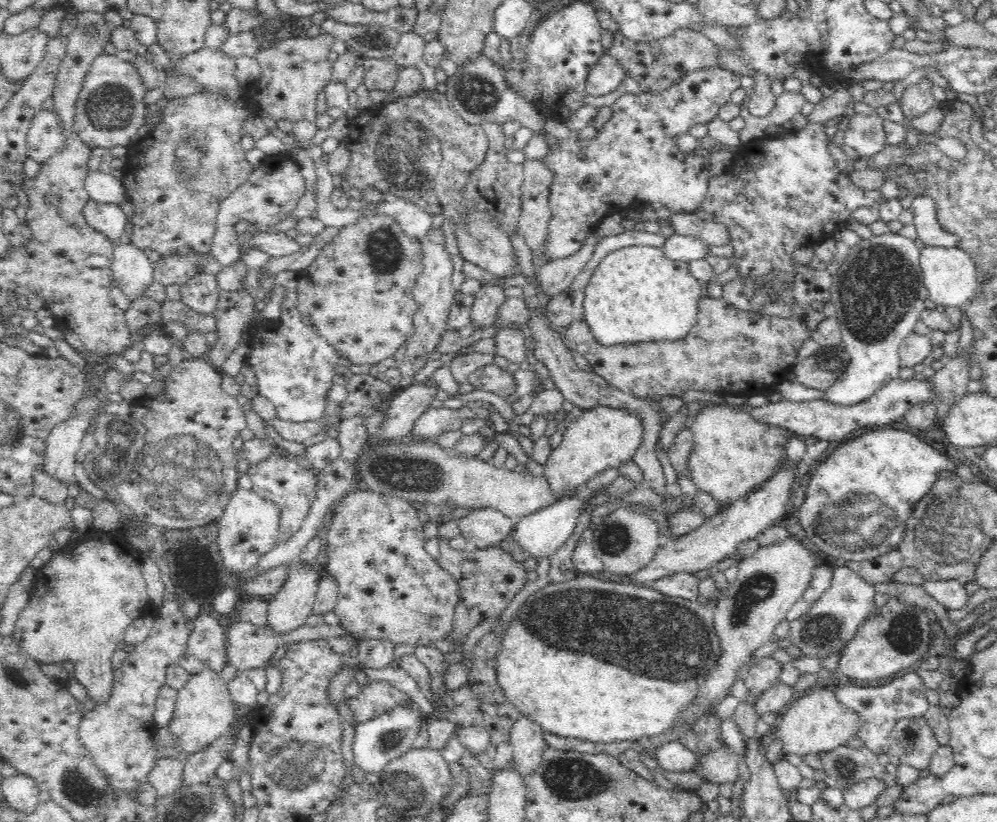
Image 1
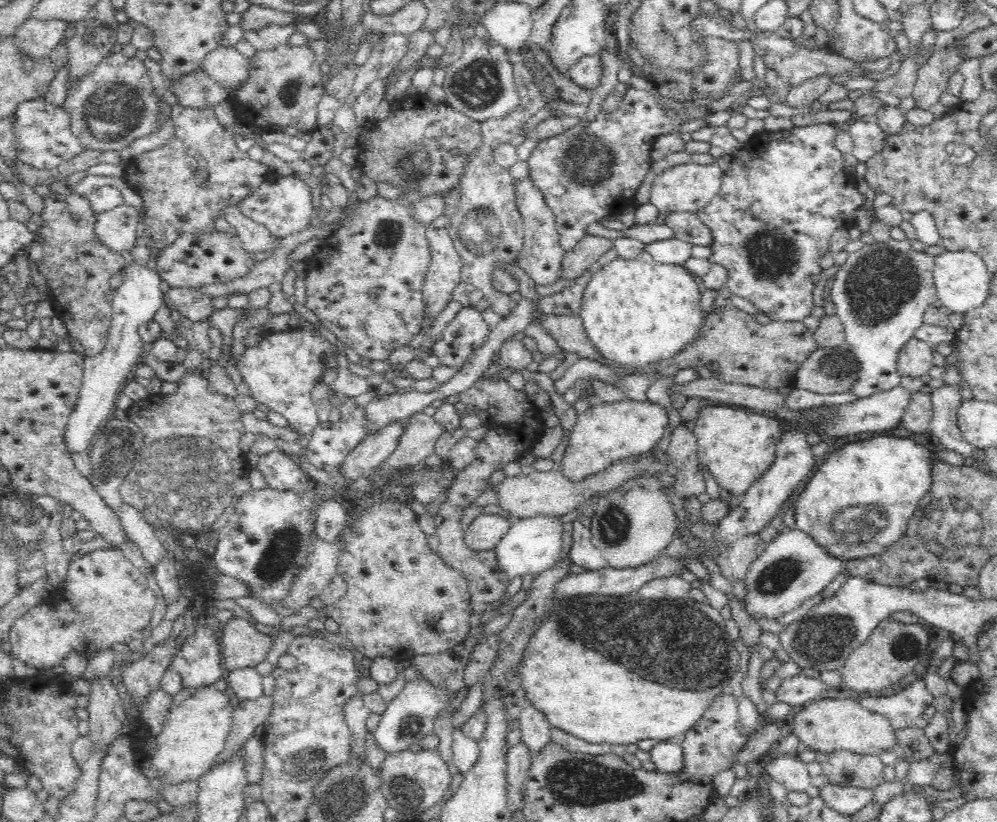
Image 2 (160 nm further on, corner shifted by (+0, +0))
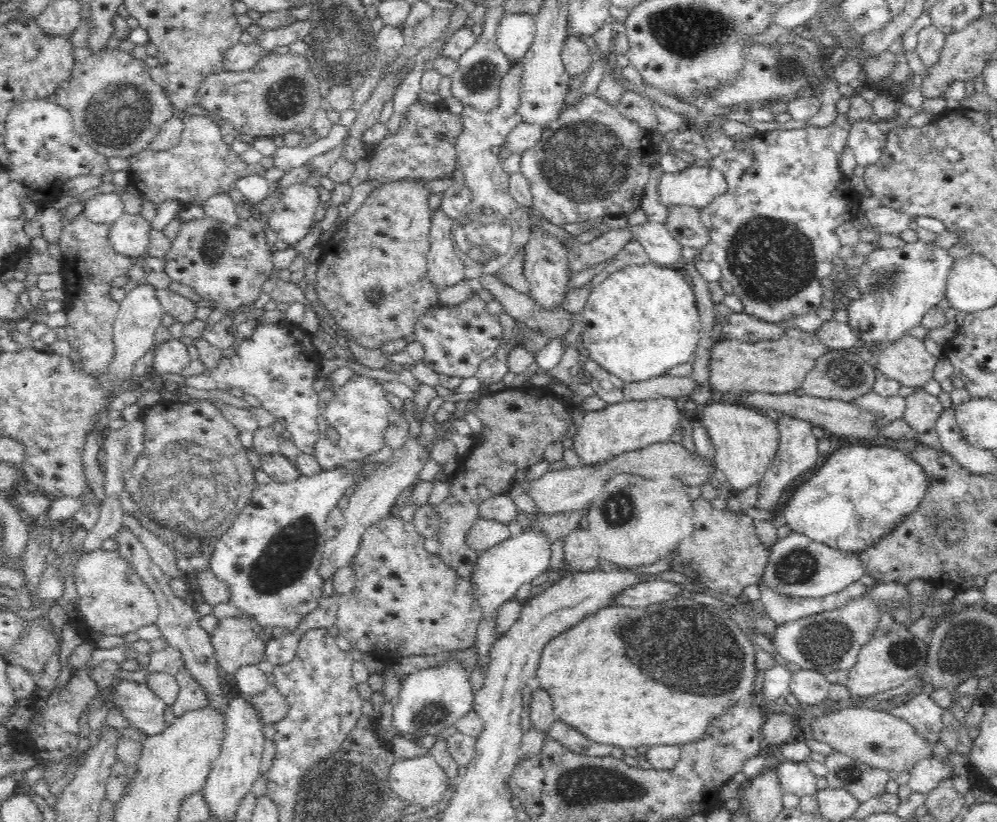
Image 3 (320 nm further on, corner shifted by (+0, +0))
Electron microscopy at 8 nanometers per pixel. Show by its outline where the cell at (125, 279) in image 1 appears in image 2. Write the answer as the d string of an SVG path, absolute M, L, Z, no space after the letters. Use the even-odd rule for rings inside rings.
M126 255L126 262L122 269L124 270L122 284L115 288L113 293L113 327L109 328L106 346L102 352L93 357L83 356L83 379L78 392L78 400L76 400L76 404L74 404L70 416L68 416L64 432L62 432L62 445L66 447L66 453L68 454L86 453L94 441L92 437L96 434L100 422L112 417L112 413L116 408L114 402L119 395L118 388L127 377L132 375L132 368L138 364L140 355L145 351L144 342L138 335L137 327L153 319L160 302L162 302L162 299L160 299L160 284L163 280L156 269L152 270L146 264L138 264L133 257L128 255Z

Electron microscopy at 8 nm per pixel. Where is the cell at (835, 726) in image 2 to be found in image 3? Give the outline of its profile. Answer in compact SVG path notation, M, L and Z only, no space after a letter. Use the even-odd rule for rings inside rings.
M855 704L834 711L828 708L822 716L811 720L810 732L814 740L828 744L832 751L841 752L876 768L894 769L897 772L912 770L912 766L922 756L930 756L933 746L916 734L906 721L892 716L883 706L876 705L864 707Z

